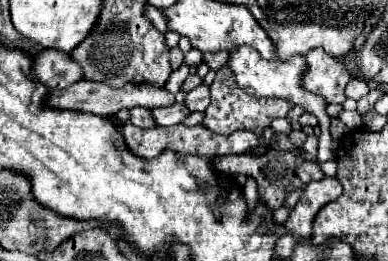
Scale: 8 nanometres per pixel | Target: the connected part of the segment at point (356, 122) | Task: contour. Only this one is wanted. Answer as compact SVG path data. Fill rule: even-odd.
M342 110L340 114L338 114L338 118L342 118L342 122L350 128L350 130L354 130L354 128L360 128L362 126L362 116L354 110L354 112L348 112L348 110Z

